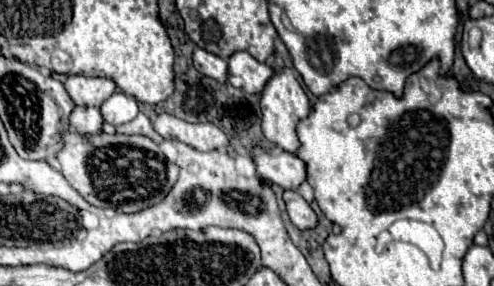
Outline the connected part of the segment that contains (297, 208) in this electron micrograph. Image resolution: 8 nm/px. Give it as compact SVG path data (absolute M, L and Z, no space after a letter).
M286 191L284 193L284 201L286 201L286 209L288 209L288 215L290 215L290 221L298 229L306 231L306 229L316 229L318 227L318 215L310 207L310 203L306 203L296 191Z

